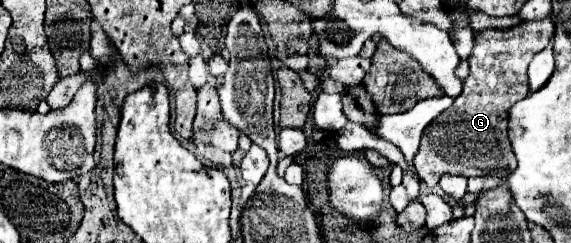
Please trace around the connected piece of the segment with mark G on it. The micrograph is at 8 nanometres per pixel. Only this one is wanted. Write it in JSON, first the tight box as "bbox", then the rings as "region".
{"bbox":[414,18,554,188],"region":[[[550,18],[520,22],[510,30],[484,30],[474,34],[474,48],[468,58],[470,76],[464,82],[464,90],[440,118],[428,124],[420,150],[414,156],[418,176],[428,188],[434,188],[442,174],[506,178],[516,170],[516,156],[506,132],[508,110],[530,94],[526,68],[534,54],[546,48],[552,36],[554,24]]]}

